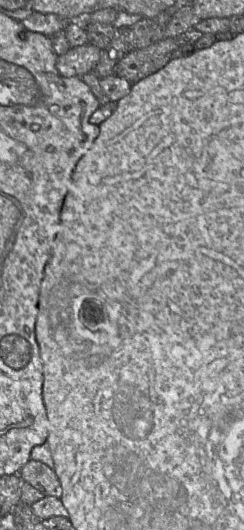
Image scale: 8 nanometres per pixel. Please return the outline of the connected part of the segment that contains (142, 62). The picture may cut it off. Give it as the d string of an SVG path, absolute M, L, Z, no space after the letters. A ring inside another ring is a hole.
M164 37L163 39L145 48L131 50L119 61L115 68L114 74L125 78L133 85L136 82L162 69L170 60L191 54L193 52L193 45L194 44L186 44L184 42L180 42L179 37Z

